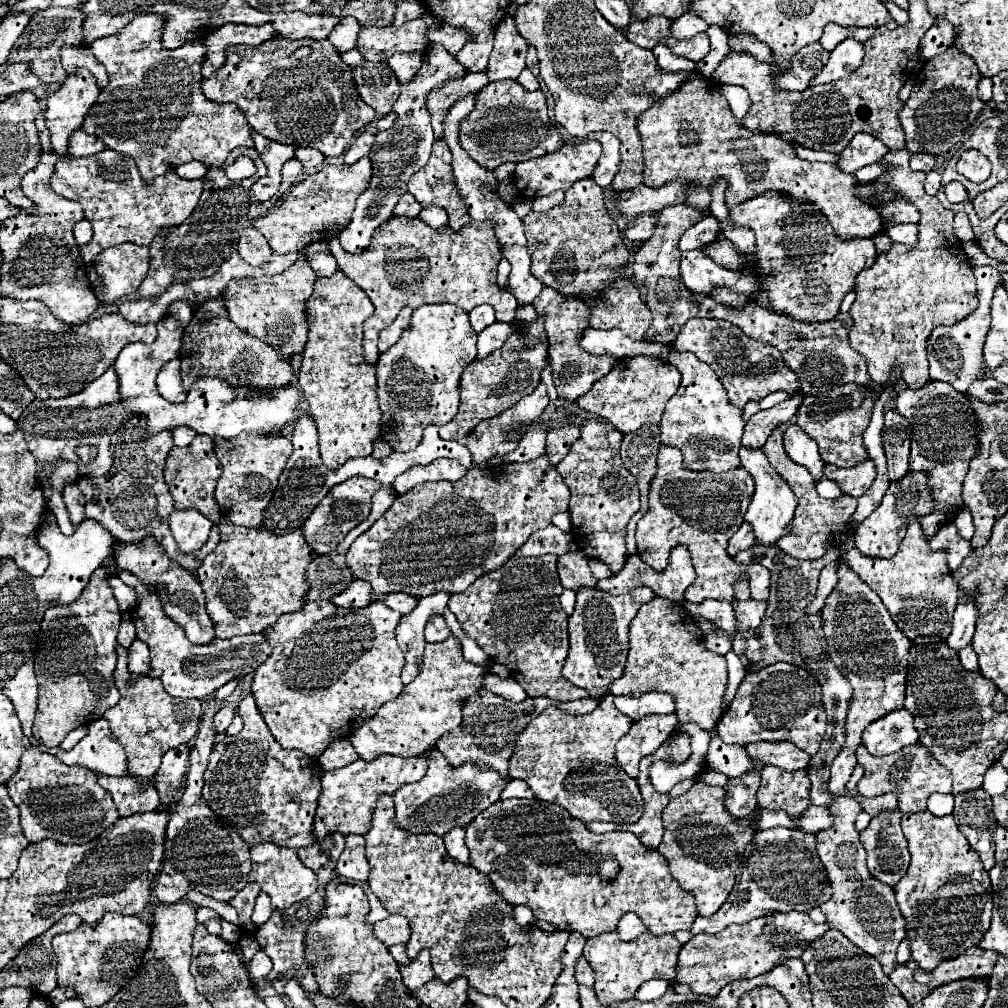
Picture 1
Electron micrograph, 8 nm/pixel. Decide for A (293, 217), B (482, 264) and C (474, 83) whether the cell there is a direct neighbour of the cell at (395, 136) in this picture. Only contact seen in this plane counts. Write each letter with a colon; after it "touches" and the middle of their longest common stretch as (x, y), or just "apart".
A: touches (358, 195)
B: touches (368, 245)
C: touches (426, 100)

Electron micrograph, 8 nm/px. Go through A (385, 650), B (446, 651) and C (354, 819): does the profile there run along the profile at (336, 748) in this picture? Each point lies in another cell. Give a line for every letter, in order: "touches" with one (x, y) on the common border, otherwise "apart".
A: touches (331, 743)
B: touches (353, 747)
C: touches (341, 767)

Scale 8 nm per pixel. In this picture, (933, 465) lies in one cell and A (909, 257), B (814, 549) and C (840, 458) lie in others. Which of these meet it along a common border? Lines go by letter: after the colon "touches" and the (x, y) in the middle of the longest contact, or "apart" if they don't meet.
A: touches (918, 387)
B: apart
C: apart

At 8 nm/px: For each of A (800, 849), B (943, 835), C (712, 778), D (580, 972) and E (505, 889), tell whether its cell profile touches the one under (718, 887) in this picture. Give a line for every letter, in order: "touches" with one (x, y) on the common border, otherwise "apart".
A: touches (743, 852)
B: apart
C: touches (711, 785)
D: apart
E: touches (678, 881)

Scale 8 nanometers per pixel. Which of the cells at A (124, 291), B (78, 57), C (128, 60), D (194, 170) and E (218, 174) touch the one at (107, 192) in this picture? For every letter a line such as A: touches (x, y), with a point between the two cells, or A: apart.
A: touches (119, 244)
B: apart
C: touches (137, 166)
D: touches (184, 177)
E: touches (193, 208)

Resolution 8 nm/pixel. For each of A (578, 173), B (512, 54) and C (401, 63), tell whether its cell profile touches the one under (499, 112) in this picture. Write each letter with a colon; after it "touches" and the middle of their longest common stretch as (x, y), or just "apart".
A: touches (541, 155)
B: touches (503, 79)
C: apart

